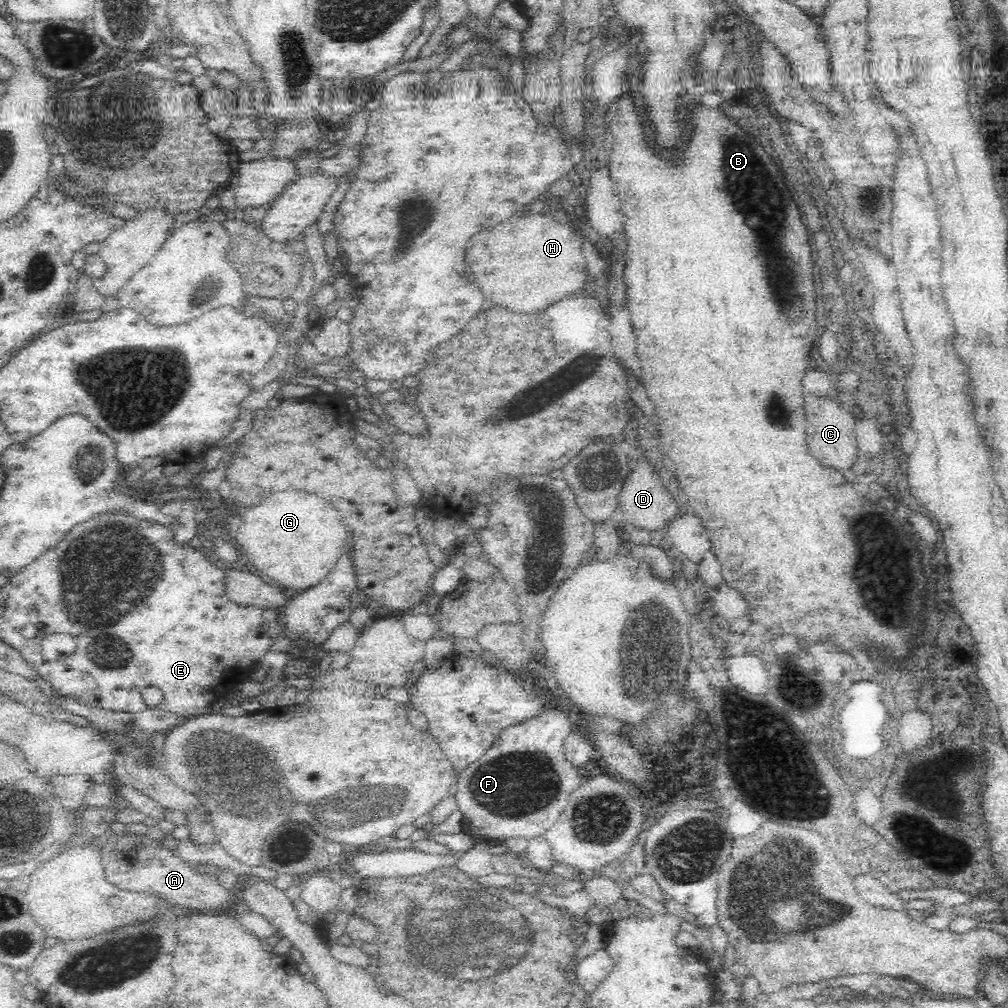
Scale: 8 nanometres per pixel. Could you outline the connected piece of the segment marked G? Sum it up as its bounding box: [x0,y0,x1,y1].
[233,489,349,589]

